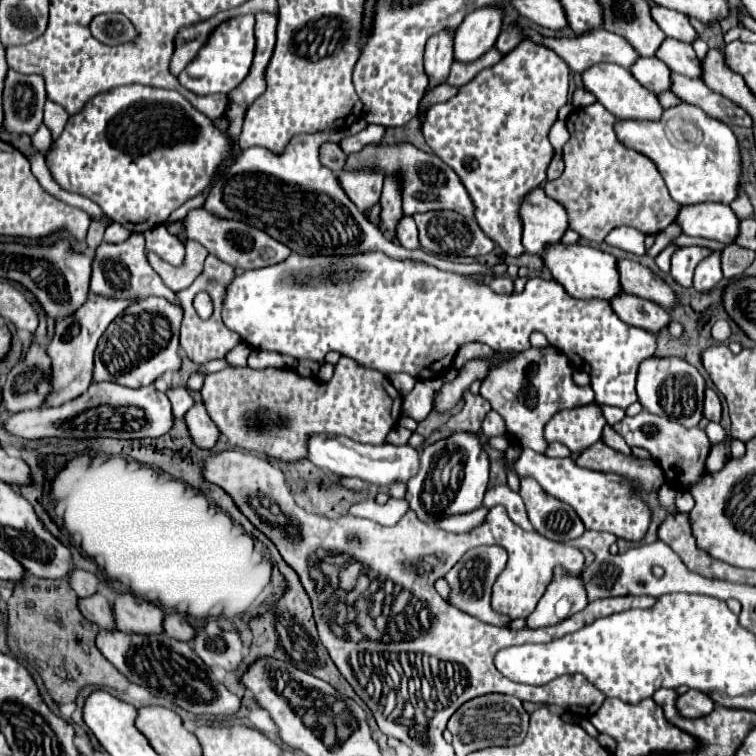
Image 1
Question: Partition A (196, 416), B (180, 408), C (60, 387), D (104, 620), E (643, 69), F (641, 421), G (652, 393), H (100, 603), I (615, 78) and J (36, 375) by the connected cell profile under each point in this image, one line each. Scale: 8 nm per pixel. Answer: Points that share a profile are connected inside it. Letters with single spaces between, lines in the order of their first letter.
A
B
C
D H
E
F
G
I
J

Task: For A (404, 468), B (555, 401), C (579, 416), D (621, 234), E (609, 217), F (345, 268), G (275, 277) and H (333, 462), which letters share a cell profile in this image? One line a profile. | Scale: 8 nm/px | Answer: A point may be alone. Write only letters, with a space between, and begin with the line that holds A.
A H
B
C
D
E
F G

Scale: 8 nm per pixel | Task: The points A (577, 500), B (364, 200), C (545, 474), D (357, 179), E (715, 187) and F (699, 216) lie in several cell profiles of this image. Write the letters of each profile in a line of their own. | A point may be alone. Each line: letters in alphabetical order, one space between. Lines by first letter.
A C
B D
E
F

